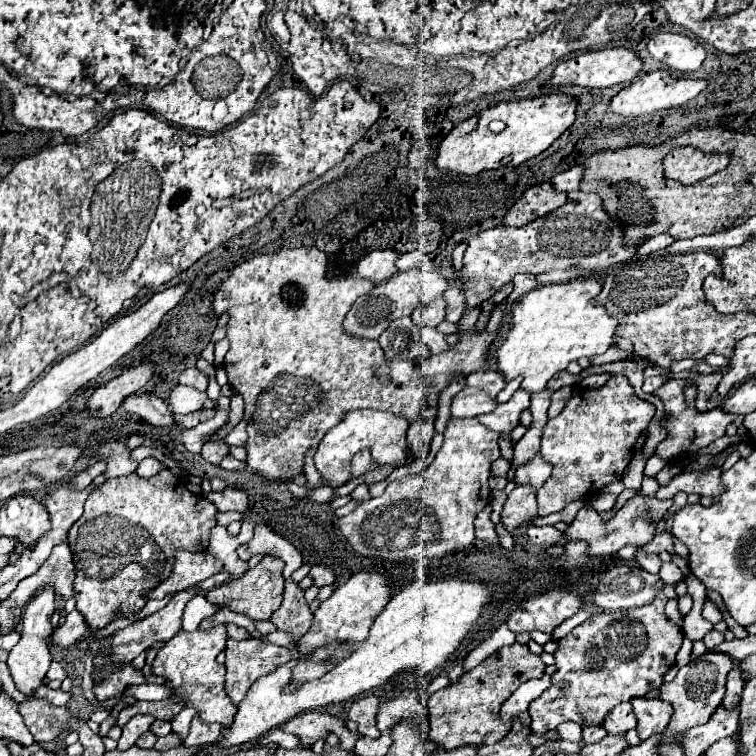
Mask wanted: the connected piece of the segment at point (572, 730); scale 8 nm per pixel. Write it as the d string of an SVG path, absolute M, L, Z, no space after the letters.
M568 721L568 723L560 723L556 731L558 731L560 739L566 739L566 741L574 741L574 743L580 743L580 741L582 741L582 735L580 735L580 731L582 731L582 725L578 725L578 723L574 723L574 721Z

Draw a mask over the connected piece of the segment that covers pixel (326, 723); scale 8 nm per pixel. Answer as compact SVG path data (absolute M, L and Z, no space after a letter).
M310 711L310 713L302 713L296 715L294 719L290 719L288 723L282 725L282 729L286 733L294 733L302 739L304 747L310 747L314 741L318 739L326 739L326 735L332 731L338 737L342 737L342 745L344 749L354 749L354 743L358 739L356 733L350 733L344 725L342 719L332 717L328 713L320 713L320 711Z

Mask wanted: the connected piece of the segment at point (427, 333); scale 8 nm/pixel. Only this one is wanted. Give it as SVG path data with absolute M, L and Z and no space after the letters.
M420 327L416 329L416 339L426 343L430 347L430 351L436 355L436 353L444 353L448 349L446 341L444 341L444 335L436 329L430 329L430 327Z

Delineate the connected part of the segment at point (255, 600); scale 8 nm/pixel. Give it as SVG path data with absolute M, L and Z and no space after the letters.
M264 557L254 569L248 569L242 577L230 579L224 585L218 585L210 591L204 593L204 597L210 603L216 603L220 607L228 607L230 611L244 613L252 619L270 619L270 615L280 607L282 603L282 591L284 591L284 577L282 577L284 561L282 559L272 559Z

